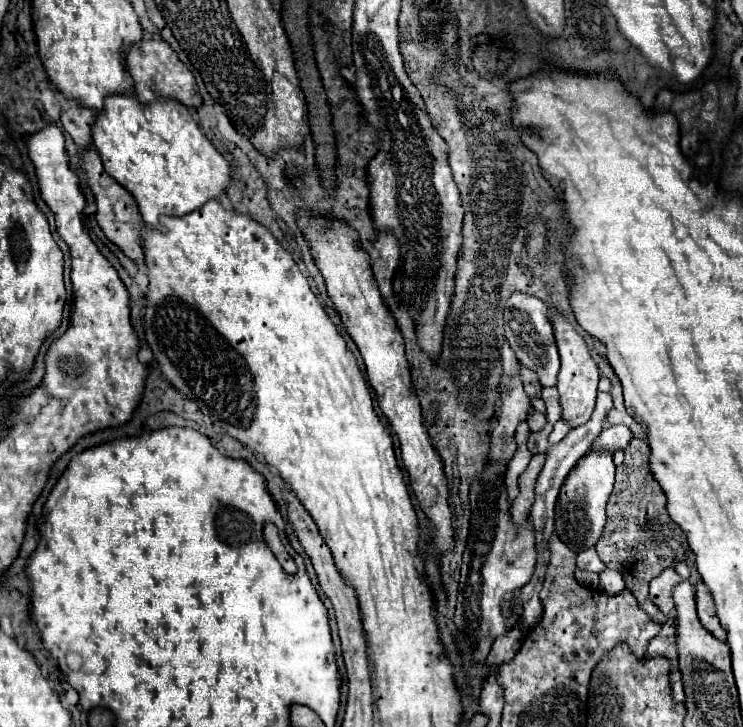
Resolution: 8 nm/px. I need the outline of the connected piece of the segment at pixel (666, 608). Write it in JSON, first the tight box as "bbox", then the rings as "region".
{"bbox":[650,568,682,616],"region":[[[666,568],[660,576],[650,580],[650,598],[652,602],[660,608],[662,614],[670,616],[670,612],[674,610],[674,602],[672,602],[672,588],[674,584],[678,584],[682,578],[672,570]]]}

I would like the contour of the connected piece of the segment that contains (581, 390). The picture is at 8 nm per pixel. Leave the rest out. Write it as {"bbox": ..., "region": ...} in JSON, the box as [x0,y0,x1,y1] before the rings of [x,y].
{"bbox":[548,308,598,426],"region":[[[550,308],[548,318],[552,320],[552,328],[554,328],[554,338],[556,338],[556,346],[560,352],[560,374],[558,374],[558,392],[560,392],[560,406],[562,406],[562,418],[570,422],[570,426],[580,426],[584,422],[590,420],[594,404],[596,404],[596,390],[598,390],[598,366],[596,362],[592,362],[590,350],[584,342],[584,338],[572,328],[572,324],[568,322],[568,318],[564,318],[562,312],[558,312],[556,308]]]}

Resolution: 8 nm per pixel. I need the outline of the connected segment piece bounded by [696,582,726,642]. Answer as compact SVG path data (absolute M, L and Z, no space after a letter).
M704 582L696 584L696 604L698 604L698 618L702 626L718 640L726 640L726 630L718 624L718 616L714 610L714 600L710 596L710 590L706 588Z

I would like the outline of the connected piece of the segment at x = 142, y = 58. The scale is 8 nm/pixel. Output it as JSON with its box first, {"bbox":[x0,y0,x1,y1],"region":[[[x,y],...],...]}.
{"bbox":[126,40,202,108],"region":[[[142,40],[142,42],[132,44],[126,52],[126,66],[134,80],[134,92],[138,100],[152,102],[158,96],[166,96],[166,98],[174,98],[182,102],[184,106],[192,106],[192,108],[202,104],[192,72],[180,62],[176,52],[172,52],[172,48],[168,48],[168,44],[164,44],[162,40],[160,42]]]}

